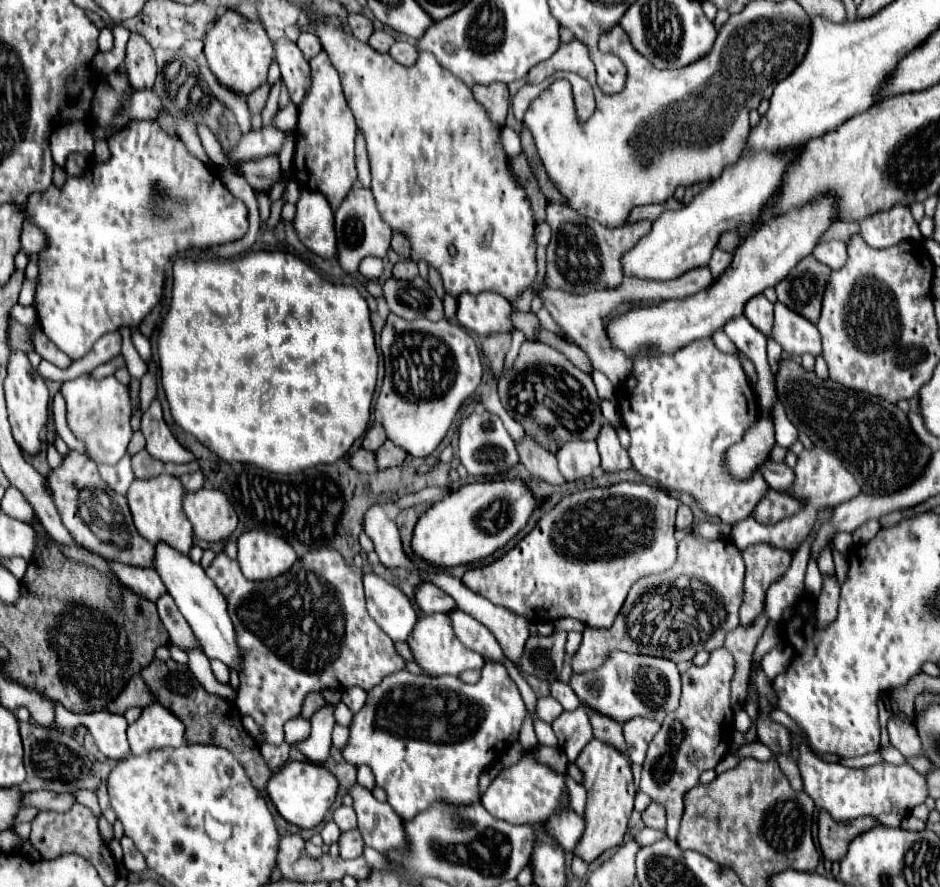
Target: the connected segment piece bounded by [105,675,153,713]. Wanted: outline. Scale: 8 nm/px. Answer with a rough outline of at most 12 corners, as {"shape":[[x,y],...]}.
{"shape":[[135,675],[123,691],[107,703],[107,711],[125,713],[147,707],[153,695]]}

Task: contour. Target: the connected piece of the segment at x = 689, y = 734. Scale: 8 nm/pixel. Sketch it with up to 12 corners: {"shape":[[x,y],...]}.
{"shape":[[735,659],[681,673],[639,789],[677,839],[683,793],[727,755]]}

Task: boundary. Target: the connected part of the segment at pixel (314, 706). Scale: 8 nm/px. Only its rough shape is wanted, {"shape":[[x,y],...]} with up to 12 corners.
{"shape":[[319,693],[307,695],[303,703],[305,719],[327,705]]}

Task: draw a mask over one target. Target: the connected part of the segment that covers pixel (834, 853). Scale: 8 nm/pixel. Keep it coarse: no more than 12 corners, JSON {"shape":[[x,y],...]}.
{"shape":[[819,811],[819,845],[829,861],[853,837],[877,825],[871,817],[835,821]]}

